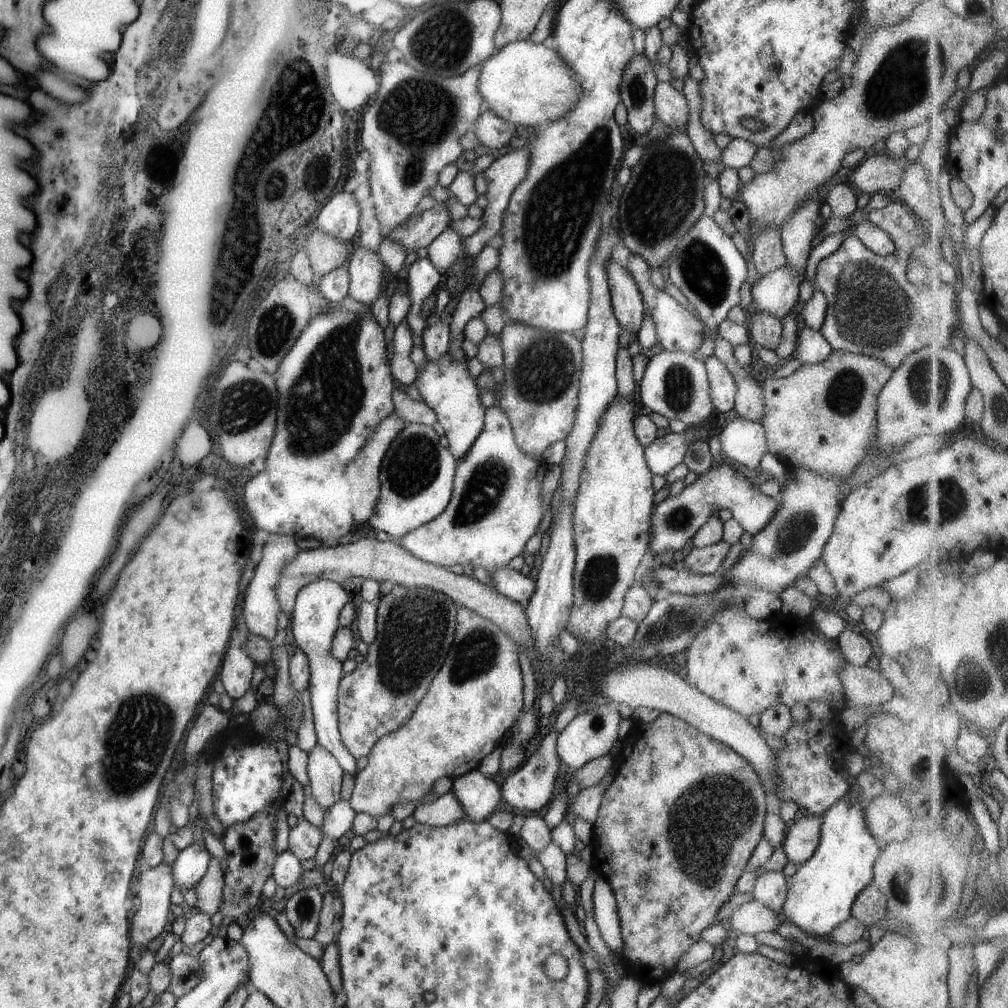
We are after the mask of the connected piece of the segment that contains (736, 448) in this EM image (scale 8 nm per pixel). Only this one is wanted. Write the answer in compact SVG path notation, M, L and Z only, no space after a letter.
M737 418L729 422L719 434L719 450L727 462L743 465L747 469L758 467L761 456L768 452L763 426Z

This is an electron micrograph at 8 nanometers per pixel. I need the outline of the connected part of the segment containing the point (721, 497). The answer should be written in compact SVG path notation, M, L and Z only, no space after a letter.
M724 461L721 464L712 464L705 473L697 475L689 486L684 486L679 494L667 496L656 505L650 518L648 542L648 548L655 559L666 550L673 551L677 556L682 555L690 547L694 533L709 518L709 514L719 509L730 510L732 519L753 537L767 522L771 522L779 501L776 497L763 495L756 484L751 485L741 473L737 474Z

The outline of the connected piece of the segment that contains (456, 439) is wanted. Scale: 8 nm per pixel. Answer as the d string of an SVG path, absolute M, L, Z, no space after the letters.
M445 352L441 360L425 360L421 370L416 372L417 377L413 384L419 391L422 402L427 404L436 417L436 422L443 428L444 436L447 438L449 454L453 456L455 462L459 462L468 447L473 444L475 438L483 426L483 412L485 408L479 403L481 390L478 388L473 378L467 372L466 360L451 360L449 354Z

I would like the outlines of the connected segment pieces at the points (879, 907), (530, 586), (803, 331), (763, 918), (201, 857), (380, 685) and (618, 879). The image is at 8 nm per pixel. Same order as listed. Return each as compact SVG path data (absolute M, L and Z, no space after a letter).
M871 884L859 892L850 911L850 917L859 920L866 928L883 923L886 914L886 898Z
M507 566L489 572L491 588L511 601L528 602L535 590L534 580L522 576L520 572L509 570Z
M799 326L797 336L795 336L795 350L793 350L791 356L799 364L817 364L817 362L825 360L831 350L831 346L827 343L827 340L823 339L817 328Z
M745 902L731 911L724 925L734 930L736 935L772 932L779 926L776 915L759 902Z
M191 843L187 848L181 849L175 862L170 865L174 887L183 891L195 885L207 871L211 858L206 848L199 844Z
M393 586L387 596L377 604L375 620L375 640L367 644L366 656L356 664L353 672L341 676L337 684L337 728L341 743L353 758L367 757L371 746L411 716L419 700L425 696L427 686L441 668L451 647L455 629L458 605L431 588Z
M660 713L652 721L645 723L634 722L633 727L624 739L618 743L621 751L621 764L613 771L613 780L605 788L601 802L595 814L593 822L593 842L591 858L588 859L590 870L607 880L617 906L617 916L620 924L620 932L623 940L623 952L621 952L622 970L631 975L639 983L662 983L668 976L675 972L675 966L679 962L679 956L689 946L700 940L699 934L714 924L717 910L728 902L729 896L734 894L735 882L744 873L745 864L755 846L762 840L762 825L764 824L765 797L764 786L759 777L753 772L753 768L731 748L725 744L713 740L685 722L666 713Z

